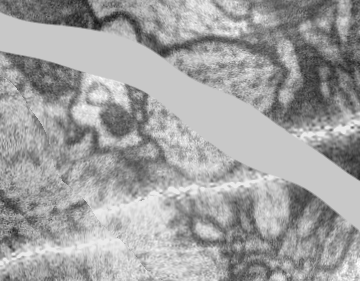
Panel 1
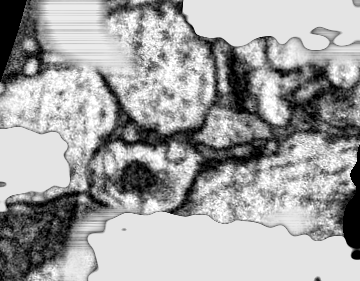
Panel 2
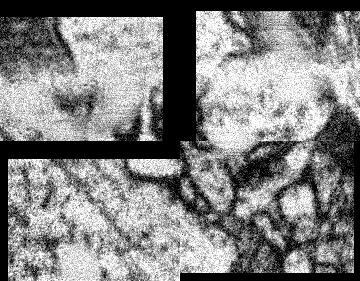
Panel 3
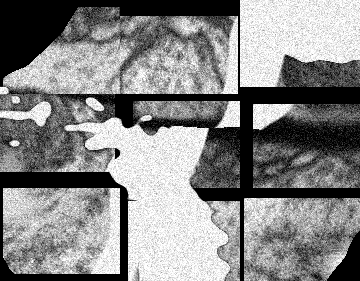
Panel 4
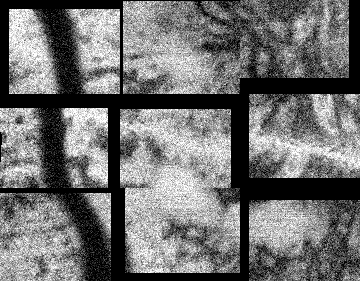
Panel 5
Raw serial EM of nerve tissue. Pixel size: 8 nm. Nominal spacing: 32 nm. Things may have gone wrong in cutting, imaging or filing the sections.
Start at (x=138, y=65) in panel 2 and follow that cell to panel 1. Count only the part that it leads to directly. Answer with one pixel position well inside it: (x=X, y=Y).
(x=222, y=83)

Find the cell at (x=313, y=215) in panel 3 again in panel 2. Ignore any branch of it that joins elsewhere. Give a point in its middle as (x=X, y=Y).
(x=290, y=48)

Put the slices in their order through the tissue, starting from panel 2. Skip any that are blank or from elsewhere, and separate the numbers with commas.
2, 3, 5, 4, 1

